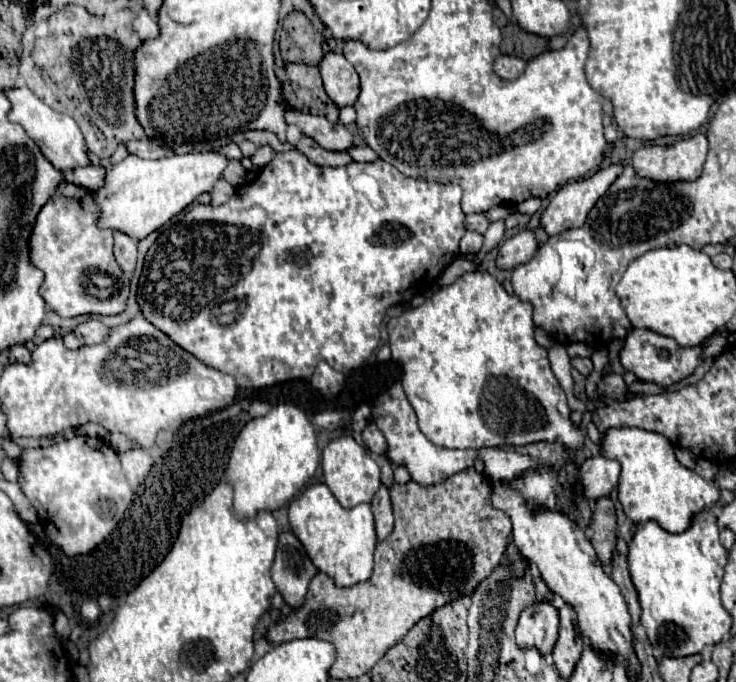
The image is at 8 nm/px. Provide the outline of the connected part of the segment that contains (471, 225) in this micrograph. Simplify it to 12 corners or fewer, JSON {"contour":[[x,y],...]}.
{"contour":[[486,214],[466,216],[466,228],[484,234],[490,226]]}

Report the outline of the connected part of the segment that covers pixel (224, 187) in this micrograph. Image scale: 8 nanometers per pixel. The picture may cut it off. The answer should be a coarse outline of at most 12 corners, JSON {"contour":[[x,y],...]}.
{"contour":[[220,178],[210,192],[212,206],[226,204],[234,188]]}

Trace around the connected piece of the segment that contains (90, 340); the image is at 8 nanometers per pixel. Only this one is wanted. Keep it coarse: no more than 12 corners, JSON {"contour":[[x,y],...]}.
{"contour":[[102,322],[78,324],[74,334],[82,344],[100,344],[108,338]]}

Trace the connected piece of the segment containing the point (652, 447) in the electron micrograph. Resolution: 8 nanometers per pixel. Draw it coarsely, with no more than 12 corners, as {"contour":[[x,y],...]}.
{"contour":[[612,428],[618,498],[636,524],[680,534],[720,504],[658,432]]}

